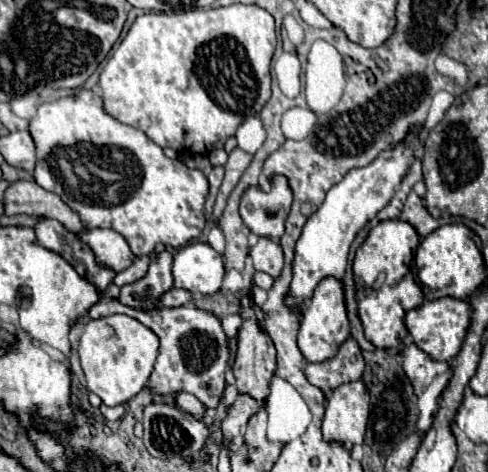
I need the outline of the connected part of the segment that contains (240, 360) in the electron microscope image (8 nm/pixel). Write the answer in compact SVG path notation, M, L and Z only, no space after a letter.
M242 299L242 317L244 325L238 335L238 349L236 349L236 359L234 359L234 377L236 377L236 389L238 393L246 393L256 401L266 401L270 393L270 383L272 375L276 371L276 349L272 345L272 339L256 325L256 315L254 315L254 305L248 299Z

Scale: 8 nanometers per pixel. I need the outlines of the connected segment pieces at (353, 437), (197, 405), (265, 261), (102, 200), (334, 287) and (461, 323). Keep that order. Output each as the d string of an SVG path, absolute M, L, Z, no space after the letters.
M362 381L340 385L328 405L322 421L324 441L334 441L344 447L360 445L370 413L370 397Z
M178 393L178 395L176 395L176 405L178 405L182 411L190 413L194 419L202 419L204 413L206 413L204 403L202 403L198 397L190 395L190 393Z
M260 237L254 247L250 247L250 257L254 261L256 271L264 271L272 277L278 277L284 265L284 255L282 249L276 241Z
M80 89L76 95L40 105L36 117L30 121L30 135L34 137L38 155L34 181L46 191L56 193L74 213L78 213L80 221L84 221L84 227L106 227L118 231L134 255L150 255L160 243L178 249L192 239L198 239L202 233L206 225L206 175L200 169L188 169L178 159L168 159L162 149L146 137L144 131L124 125L104 113L102 97L98 97L94 91Z
M326 277L314 289L314 295L312 295L310 303L302 311L302 321L300 321L300 331L298 331L300 353L308 363L328 361L328 359L332 359L336 355L336 349L348 337L350 337L350 325L348 325L348 317L346 317L342 283L338 279L334 279L334 277Z
M452 297L436 299L436 301L426 301L422 307L412 309L404 315L404 325L408 329L408 335L412 337L414 345L424 351L430 359L434 361L448 361L452 359L466 337L468 325L470 325L470 305L468 301L458 301Z

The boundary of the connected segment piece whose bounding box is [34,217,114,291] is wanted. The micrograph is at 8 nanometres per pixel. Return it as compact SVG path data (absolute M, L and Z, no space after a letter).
M42 217L34 229L36 229L38 245L60 253L68 263L72 263L76 267L76 271L82 277L92 281L100 291L104 291L112 283L114 271L108 267L98 267L90 247L84 245L82 241L78 241L78 237L74 233L70 233L60 221Z

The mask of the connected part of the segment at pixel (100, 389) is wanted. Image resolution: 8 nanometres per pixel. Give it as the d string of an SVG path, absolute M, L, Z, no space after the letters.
M110 315L90 319L78 343L80 363L86 375L88 389L96 393L104 405L120 405L138 395L154 369L158 357L158 337L140 321L128 315Z

